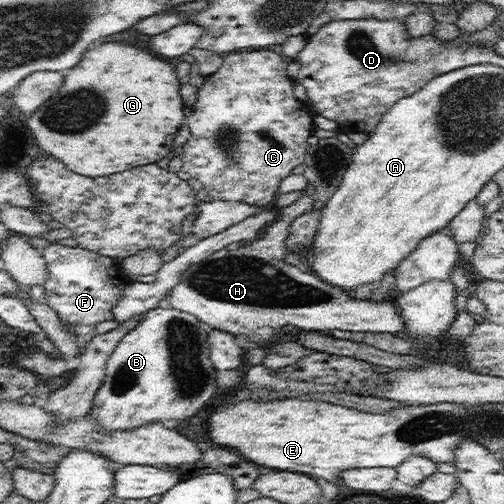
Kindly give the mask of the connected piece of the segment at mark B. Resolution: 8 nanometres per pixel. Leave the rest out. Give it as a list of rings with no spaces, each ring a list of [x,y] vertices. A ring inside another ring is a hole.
[[[159,306],[141,315],[140,322],[115,346],[106,363],[106,376],[93,398],[92,412],[99,430],[128,430],[160,420],[185,420],[195,416],[216,394],[216,369],[209,357],[208,335],[211,326],[196,316],[174,308]]]

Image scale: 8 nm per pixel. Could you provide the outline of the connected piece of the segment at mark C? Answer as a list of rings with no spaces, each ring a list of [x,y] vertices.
[[[266,49],[242,50],[229,53],[223,58],[220,68],[204,78],[198,92],[198,102],[188,116],[188,126],[192,130],[190,140],[180,156],[181,170],[202,182],[203,194],[224,201],[244,201],[257,206],[268,204],[280,181],[305,162],[309,149],[308,138],[316,130],[314,113],[309,105],[294,95],[293,79],[286,72],[286,63],[280,54]]]

